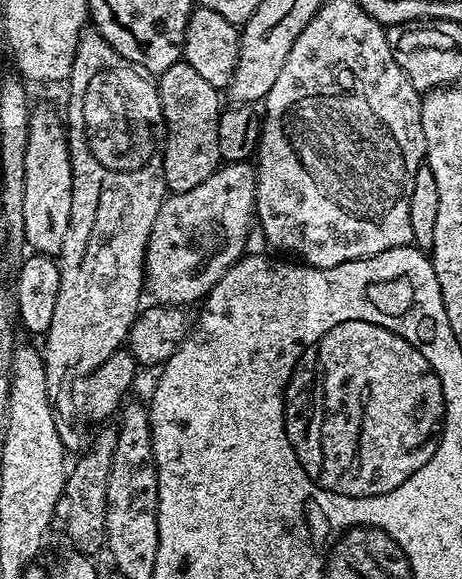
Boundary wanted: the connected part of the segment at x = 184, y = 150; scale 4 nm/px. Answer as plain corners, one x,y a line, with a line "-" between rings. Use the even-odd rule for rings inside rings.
186,62
174,64
169,66
169,70
158,73
157,83
163,121
167,127
167,138
163,142
163,173
167,191
174,194
193,190
193,186
201,186
201,182
205,182
205,178
209,178
221,167
219,147
217,146
217,126
221,111
220,89
209,86
209,82
205,82
205,78
201,78
201,74
197,74
197,70
193,70
193,66
189,66

